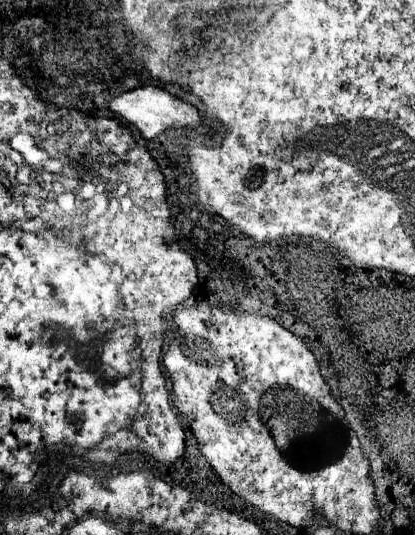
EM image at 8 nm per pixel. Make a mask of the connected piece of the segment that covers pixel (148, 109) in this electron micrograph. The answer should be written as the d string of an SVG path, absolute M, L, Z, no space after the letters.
M142 86L130 92L124 92L120 96L114 96L108 100L108 110L118 116L120 120L124 120L126 124L132 124L140 130L140 134L146 140L152 140L160 134L164 134L170 128L192 128L198 134L208 134L208 128L202 124L200 114L194 106L182 102L180 98L172 96L170 92L158 88L158 86Z

